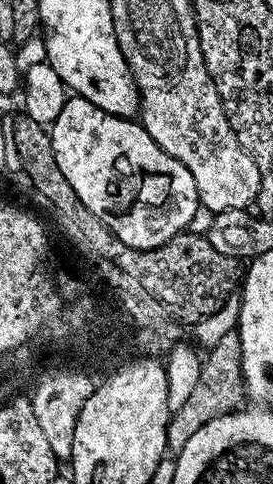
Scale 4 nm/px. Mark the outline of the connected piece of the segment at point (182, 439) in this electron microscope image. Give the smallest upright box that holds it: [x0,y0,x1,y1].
[166,328,247,455]

